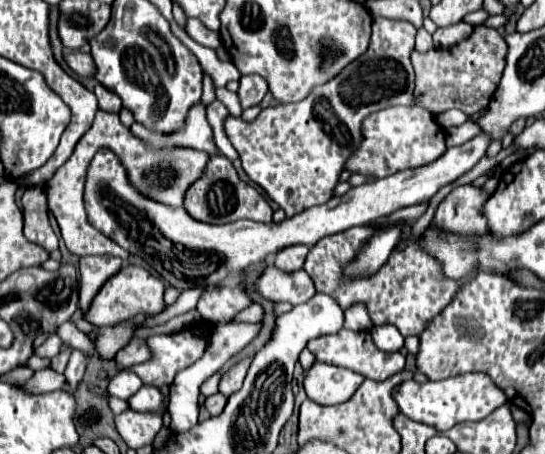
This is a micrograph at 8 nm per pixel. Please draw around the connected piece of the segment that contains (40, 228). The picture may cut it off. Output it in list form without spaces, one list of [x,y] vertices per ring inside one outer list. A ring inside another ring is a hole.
[[[28,187],[22,195],[24,205],[24,235],[28,241],[48,249],[56,249],[58,241],[48,219],[48,199],[42,187]]]

